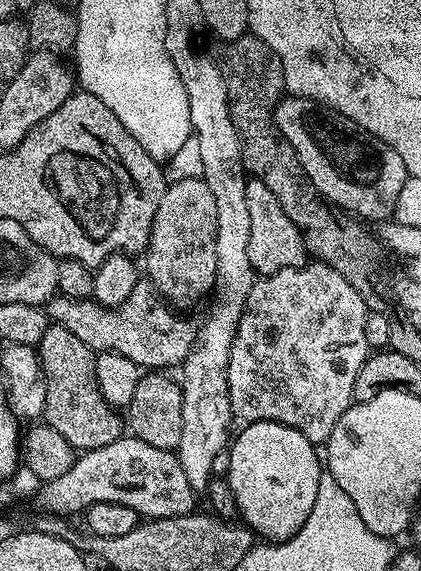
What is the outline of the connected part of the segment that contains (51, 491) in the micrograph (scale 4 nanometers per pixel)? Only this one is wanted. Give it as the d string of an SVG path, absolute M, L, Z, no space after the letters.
M120 437L117 441L109 441L109 445L101 445L101 449L82 452L73 461L72 468L56 480L44 482L39 488L39 503L44 512L60 517L72 517L86 512L88 507L98 503L116 503L129 505L140 517L147 519L168 519L192 514L196 510L197 492L191 488L185 477L185 469L181 469L181 461L175 451L153 449L153 445L145 445L145 441L134 437Z

